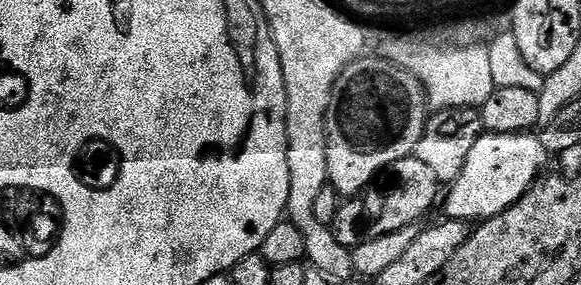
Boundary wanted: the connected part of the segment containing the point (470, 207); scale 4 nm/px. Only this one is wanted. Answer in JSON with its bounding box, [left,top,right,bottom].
[446,134,544,222]

